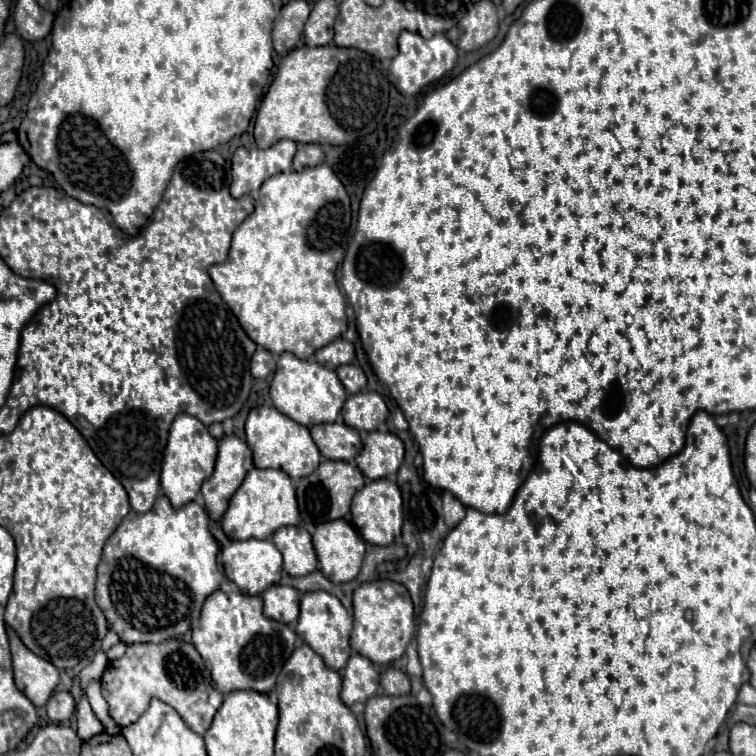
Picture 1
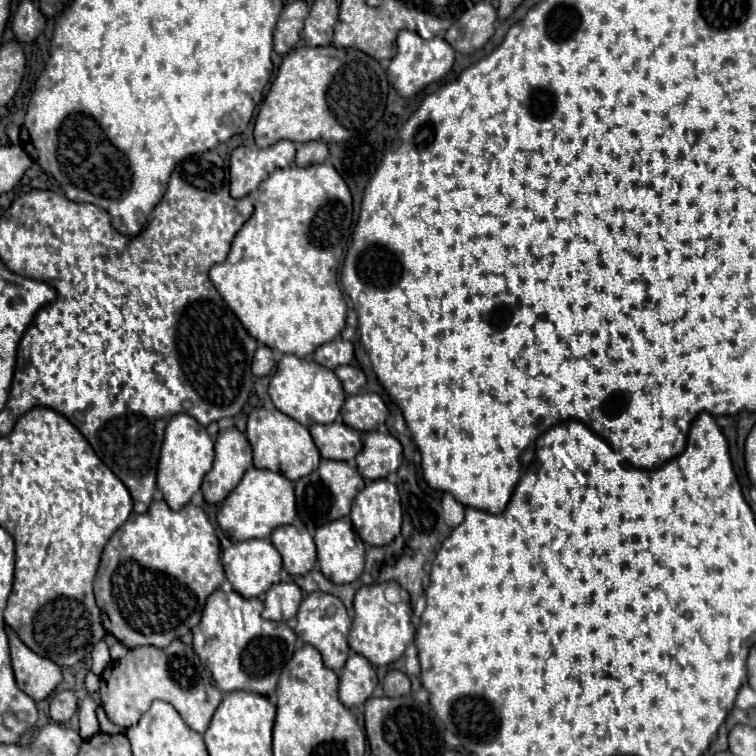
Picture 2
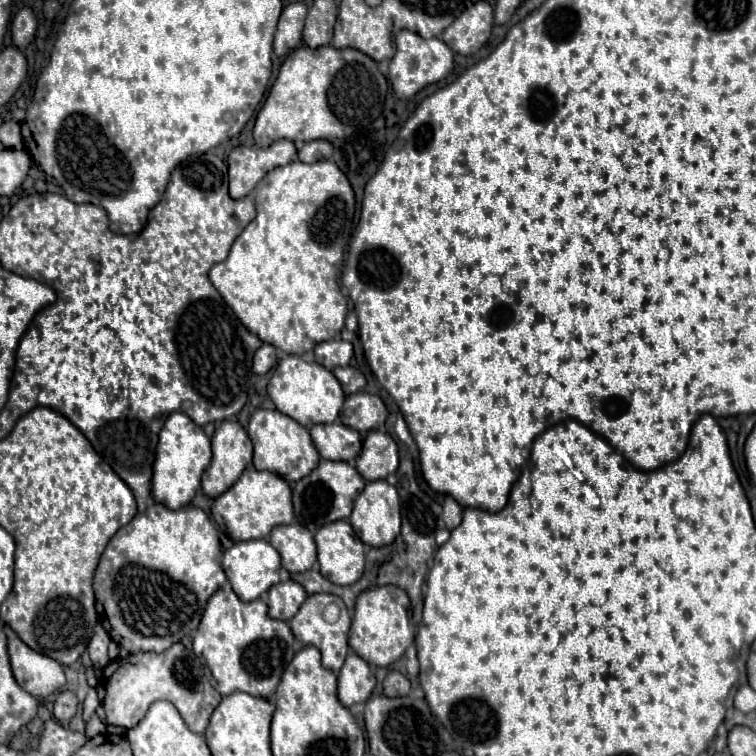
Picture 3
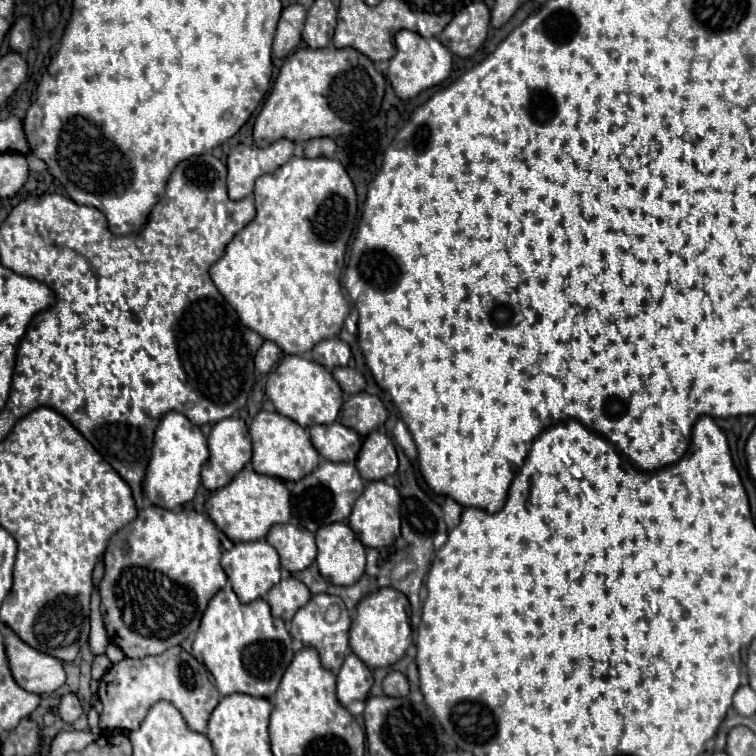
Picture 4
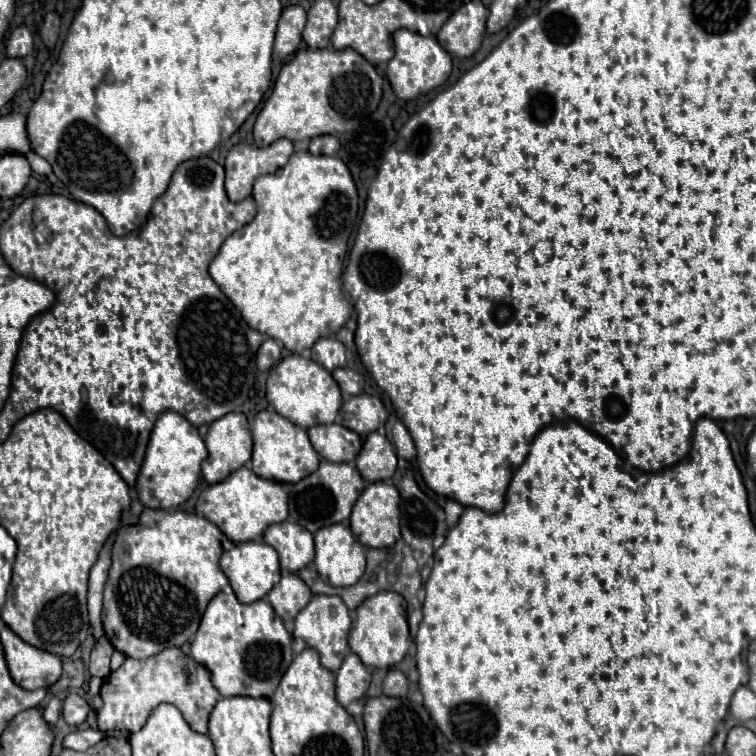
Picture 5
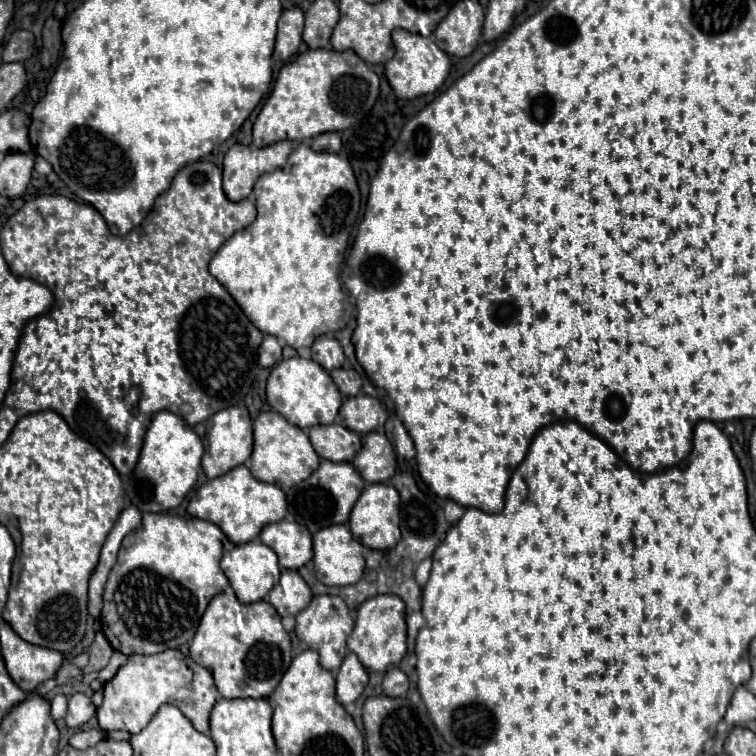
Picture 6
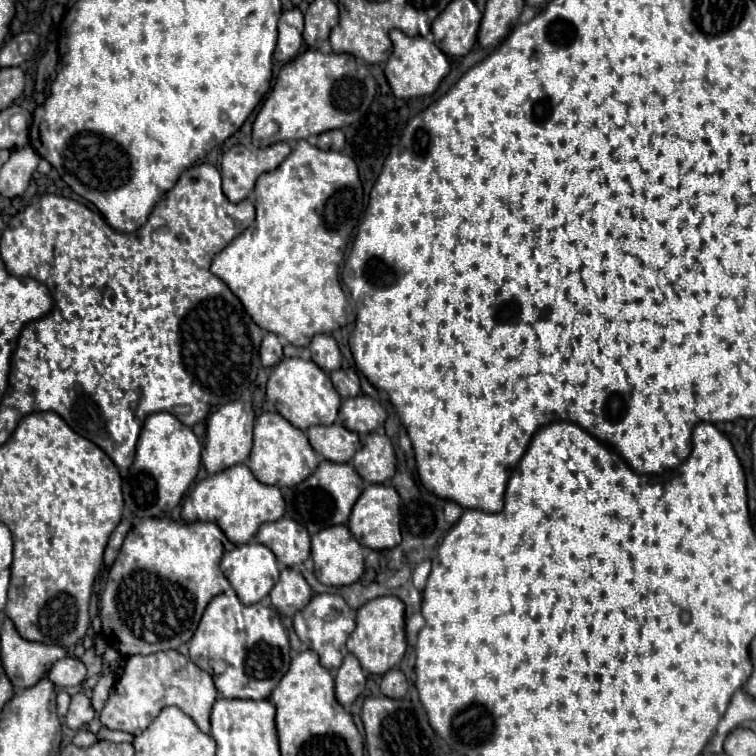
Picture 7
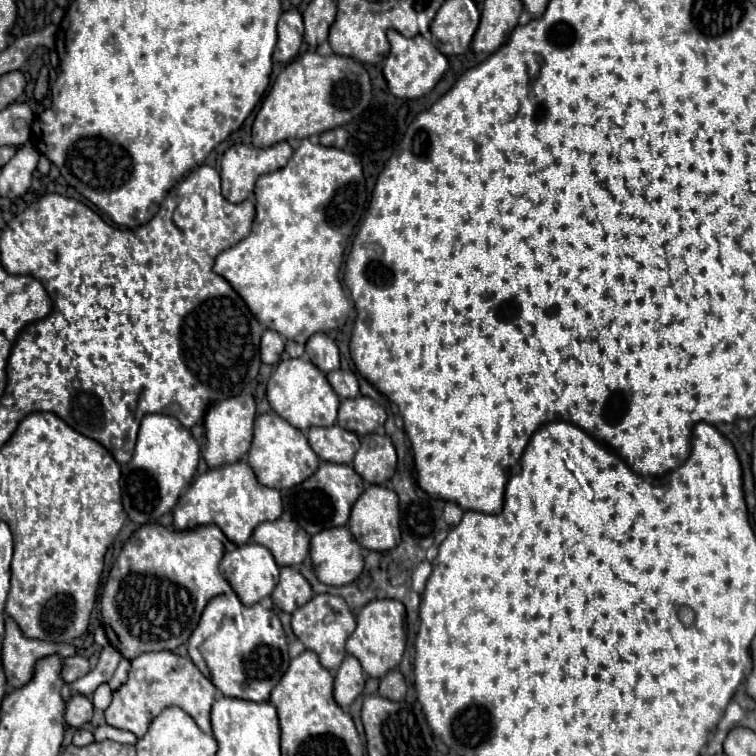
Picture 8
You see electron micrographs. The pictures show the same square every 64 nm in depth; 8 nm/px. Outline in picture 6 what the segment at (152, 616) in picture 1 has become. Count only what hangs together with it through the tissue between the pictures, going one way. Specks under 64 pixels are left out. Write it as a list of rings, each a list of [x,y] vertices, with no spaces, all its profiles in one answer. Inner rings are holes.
[[[168,512],[142,514],[142,528],[124,536],[118,550],[118,560],[110,570],[104,588],[102,632],[114,650],[126,656],[148,656],[168,648],[180,648],[194,638],[208,602],[228,586],[228,578],[220,568],[220,556],[224,550],[220,538],[222,530],[208,520],[192,516],[182,518]]]

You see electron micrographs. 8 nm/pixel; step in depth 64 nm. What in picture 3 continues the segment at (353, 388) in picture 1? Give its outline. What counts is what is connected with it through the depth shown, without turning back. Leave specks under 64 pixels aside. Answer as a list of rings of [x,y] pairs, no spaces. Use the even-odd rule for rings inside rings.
[[[346,366],[346,368],[334,368],[334,376],[340,380],[346,394],[360,392],[366,386],[366,378],[358,368]]]

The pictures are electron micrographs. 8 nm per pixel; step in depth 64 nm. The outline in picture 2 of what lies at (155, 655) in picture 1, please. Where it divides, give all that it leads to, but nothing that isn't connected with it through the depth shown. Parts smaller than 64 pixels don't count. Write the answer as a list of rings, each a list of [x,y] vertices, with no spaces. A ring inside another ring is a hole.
[[[172,640],[172,644],[168,644],[166,648],[156,646],[132,648],[124,658],[110,662],[100,676],[100,694],[104,700],[106,716],[114,724],[130,728],[150,708],[152,700],[164,700],[178,710],[182,720],[194,732],[204,734],[222,700],[218,692],[206,690],[204,676],[206,668],[202,666],[198,654],[194,652],[192,646],[186,646],[180,640]]]

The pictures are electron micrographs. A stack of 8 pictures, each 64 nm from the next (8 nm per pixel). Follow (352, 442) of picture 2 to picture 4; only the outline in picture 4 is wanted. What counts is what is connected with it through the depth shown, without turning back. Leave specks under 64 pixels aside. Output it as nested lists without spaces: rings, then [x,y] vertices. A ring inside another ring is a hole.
[[[340,422],[310,426],[310,436],[318,454],[332,462],[354,462],[362,446],[360,434]]]

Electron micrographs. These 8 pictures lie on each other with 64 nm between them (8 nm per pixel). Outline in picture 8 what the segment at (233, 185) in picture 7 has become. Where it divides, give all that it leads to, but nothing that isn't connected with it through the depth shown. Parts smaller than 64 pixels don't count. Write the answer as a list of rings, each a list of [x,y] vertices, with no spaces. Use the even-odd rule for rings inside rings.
[[[278,142],[270,148],[254,148],[254,146],[244,146],[244,144],[234,144],[230,146],[224,156],[222,156],[222,196],[230,202],[242,202],[250,196],[250,192],[254,190],[254,184],[258,180],[260,174],[268,174],[274,170],[284,168],[284,164],[288,162],[288,158],[292,156],[292,148],[288,142]]]

